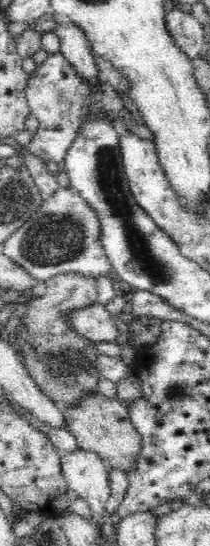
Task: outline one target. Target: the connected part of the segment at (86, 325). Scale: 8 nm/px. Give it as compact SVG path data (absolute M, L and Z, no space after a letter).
M97 302L90 308L74 312L71 322L77 333L95 343L116 343L119 337L115 318L106 311L103 305L99 305Z

